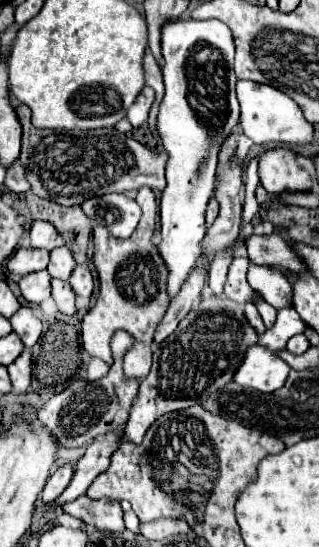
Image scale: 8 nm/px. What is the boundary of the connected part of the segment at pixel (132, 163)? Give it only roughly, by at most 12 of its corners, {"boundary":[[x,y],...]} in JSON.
{"boundary":[[22,123],[34,195],[58,205],[164,191],[166,153],[114,127]]}

